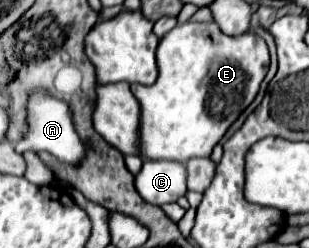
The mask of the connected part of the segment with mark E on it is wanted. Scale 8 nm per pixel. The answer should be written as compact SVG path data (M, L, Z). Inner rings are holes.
M215 21L211 23L183 23L175 25L157 47L157 69L159 77L153 85L131 85L131 91L141 107L139 119L139 155L151 161L169 159L187 163L193 157L209 157L213 147L221 141L231 123L251 105L261 81L269 71L269 49L267 43L247 31L243 35L225 35Z

